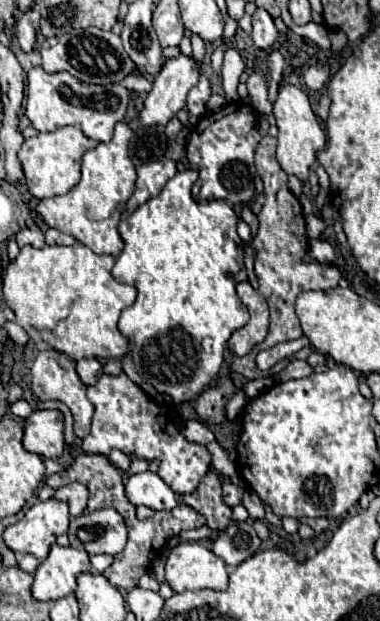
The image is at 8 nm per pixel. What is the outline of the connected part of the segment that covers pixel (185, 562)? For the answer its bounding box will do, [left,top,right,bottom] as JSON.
[166,543,228,593]

